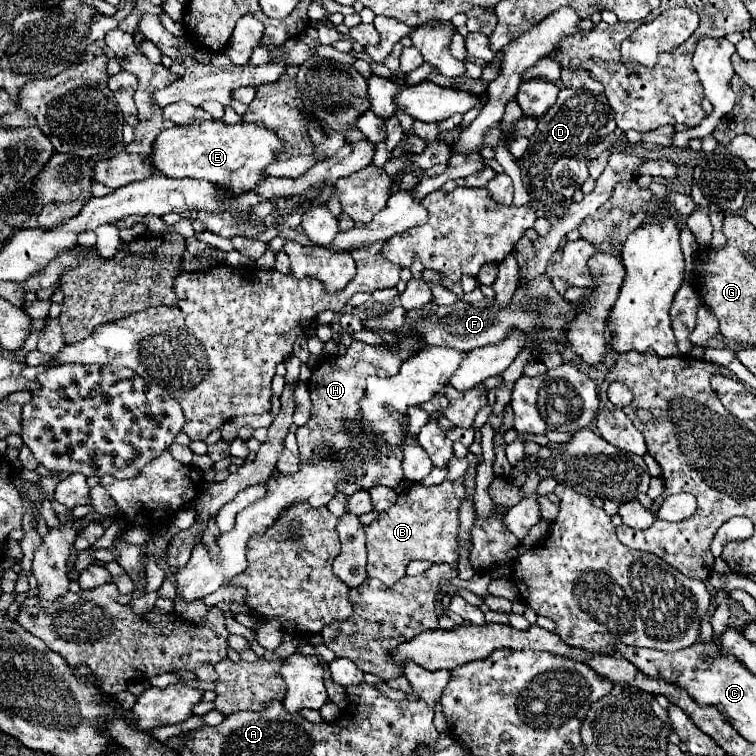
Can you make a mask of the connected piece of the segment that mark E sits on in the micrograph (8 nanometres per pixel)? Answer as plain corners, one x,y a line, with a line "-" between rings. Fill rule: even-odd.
192,120
188,126
174,126
170,130
162,130
152,144
150,164
158,174
168,178
198,178
208,180
212,184
220,184
220,188
228,188
228,192
248,192
252,190
264,176
264,168
272,164
276,154
282,150
282,140
276,138
274,132
264,128
262,124
226,124
222,120

